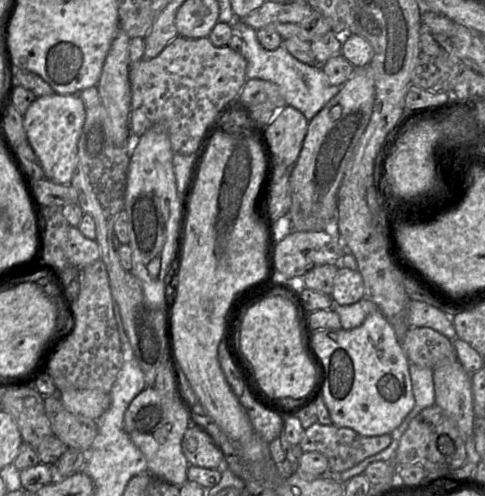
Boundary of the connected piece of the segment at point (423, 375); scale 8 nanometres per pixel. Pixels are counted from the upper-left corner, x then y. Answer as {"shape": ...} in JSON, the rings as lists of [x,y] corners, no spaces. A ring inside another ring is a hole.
{"shape":[[[409,364],[412,391],[415,400],[413,409],[402,423],[391,433],[392,440],[399,440],[414,419],[423,409],[435,404],[433,369]]]}

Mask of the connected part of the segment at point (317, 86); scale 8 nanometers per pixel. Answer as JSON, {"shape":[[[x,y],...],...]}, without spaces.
{"shape":[[[235,19],[231,25],[233,31],[238,32],[243,41],[241,54],[247,63],[246,78],[261,79],[276,84],[286,105],[299,110],[308,121],[341,90],[342,85],[333,85],[328,81],[321,66],[300,62],[282,45],[276,50],[266,50],[257,40],[257,31],[243,23],[241,19]]]}

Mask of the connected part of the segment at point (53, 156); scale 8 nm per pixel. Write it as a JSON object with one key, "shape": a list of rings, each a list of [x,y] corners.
{"shape":[[[78,94],[36,98],[23,116],[27,141],[38,157],[46,179],[57,184],[70,184],[78,163],[78,139],[85,122],[85,106]]]}

